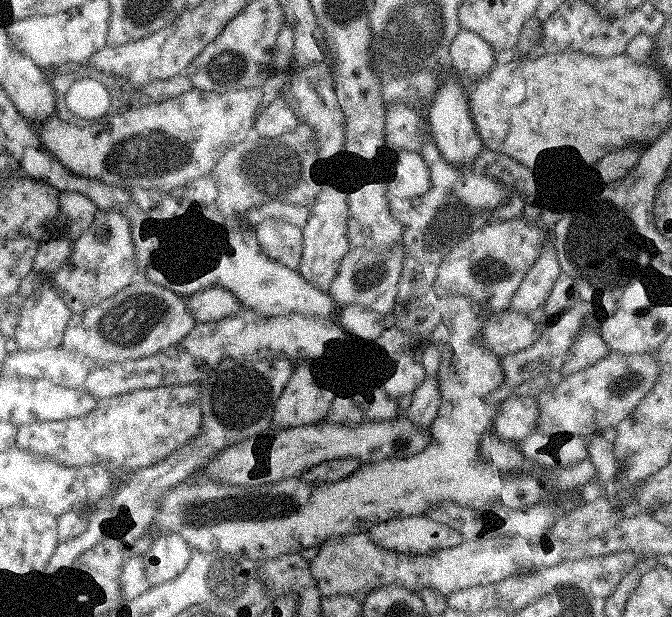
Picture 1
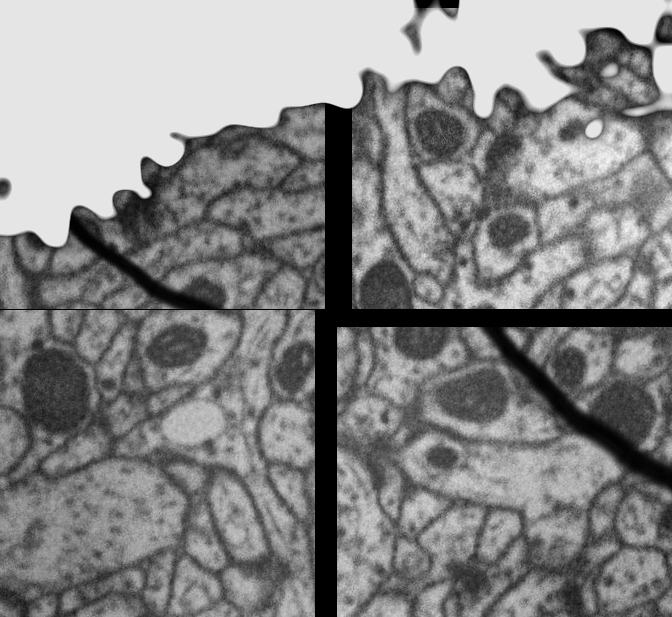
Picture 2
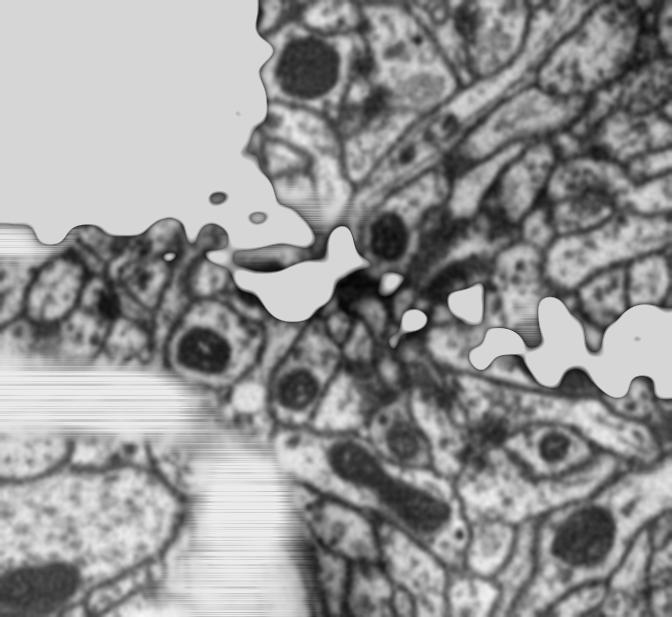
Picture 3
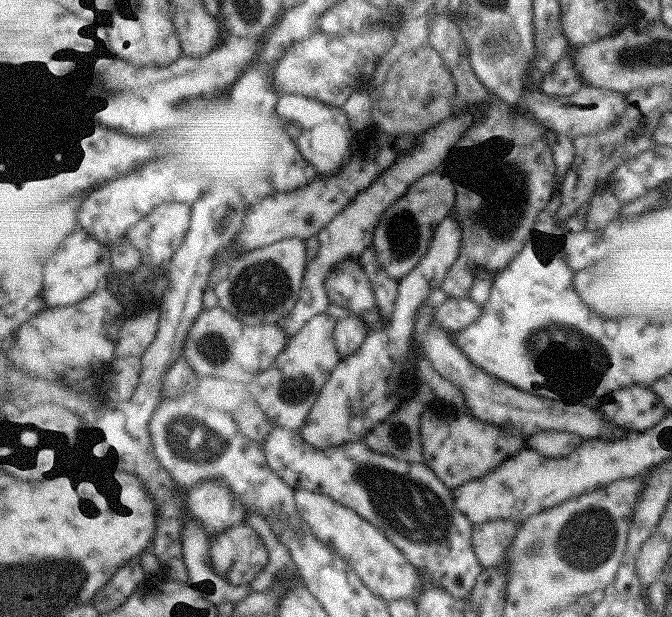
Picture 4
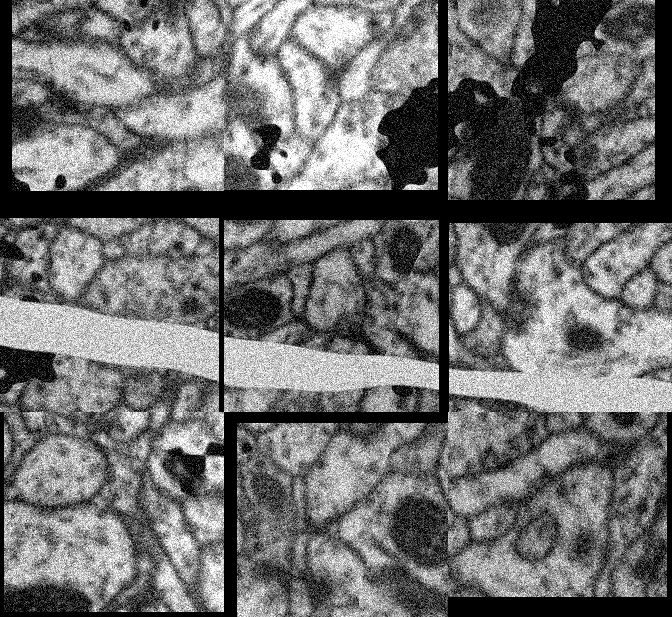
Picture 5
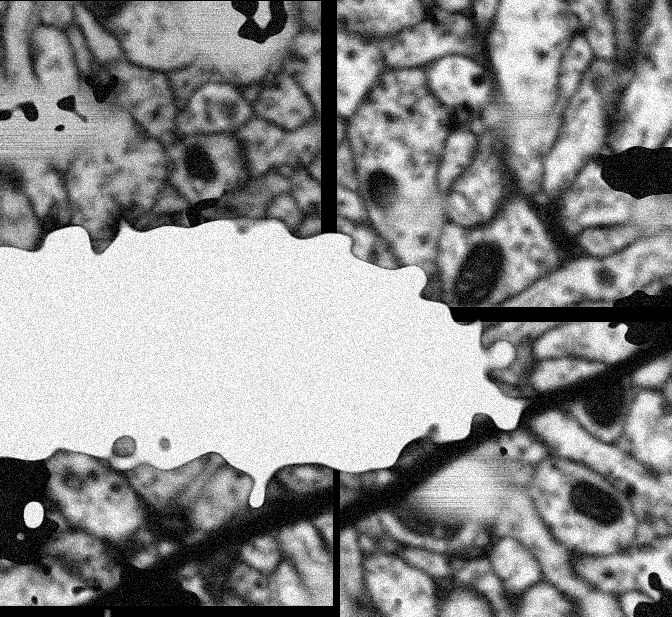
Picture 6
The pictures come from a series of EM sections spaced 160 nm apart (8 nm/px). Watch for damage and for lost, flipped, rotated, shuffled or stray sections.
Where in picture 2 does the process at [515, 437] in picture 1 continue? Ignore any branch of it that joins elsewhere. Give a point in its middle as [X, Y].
[503, 528]

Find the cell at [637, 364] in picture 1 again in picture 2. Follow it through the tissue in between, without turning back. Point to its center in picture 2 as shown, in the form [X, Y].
[452, 541]

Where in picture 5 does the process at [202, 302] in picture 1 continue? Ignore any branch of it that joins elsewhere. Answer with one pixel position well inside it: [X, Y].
[467, 307]

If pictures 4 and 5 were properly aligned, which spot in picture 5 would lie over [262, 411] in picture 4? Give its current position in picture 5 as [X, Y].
[269, 465]

